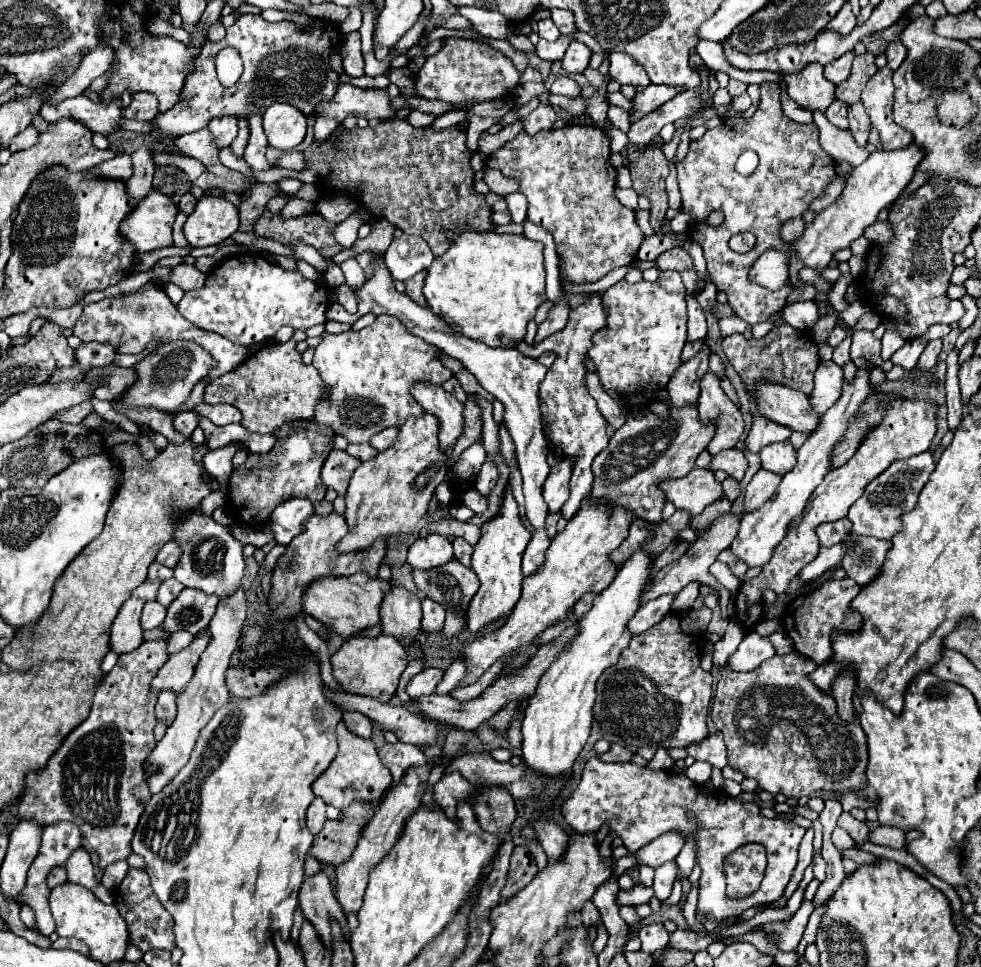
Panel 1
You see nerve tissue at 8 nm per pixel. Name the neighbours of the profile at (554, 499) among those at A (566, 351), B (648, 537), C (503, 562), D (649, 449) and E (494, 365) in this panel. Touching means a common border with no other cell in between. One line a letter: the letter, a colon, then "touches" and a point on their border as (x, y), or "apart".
A: touches (568, 482)
B: apart
C: apart
D: apart
E: touches (541, 492)

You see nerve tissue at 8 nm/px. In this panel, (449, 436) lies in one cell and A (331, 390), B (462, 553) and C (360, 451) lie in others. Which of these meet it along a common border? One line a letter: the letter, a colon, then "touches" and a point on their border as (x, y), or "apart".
A: touches (415, 398)
B: apart
C: apart

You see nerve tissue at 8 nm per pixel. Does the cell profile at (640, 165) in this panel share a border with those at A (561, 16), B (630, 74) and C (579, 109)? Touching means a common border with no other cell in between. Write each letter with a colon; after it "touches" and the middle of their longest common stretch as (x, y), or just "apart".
A: apart
B: apart
C: apart

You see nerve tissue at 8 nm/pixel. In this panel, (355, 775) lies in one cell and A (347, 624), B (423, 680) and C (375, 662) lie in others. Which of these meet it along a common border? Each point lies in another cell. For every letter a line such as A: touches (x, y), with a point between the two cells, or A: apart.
A: apart
B: apart
C: apart

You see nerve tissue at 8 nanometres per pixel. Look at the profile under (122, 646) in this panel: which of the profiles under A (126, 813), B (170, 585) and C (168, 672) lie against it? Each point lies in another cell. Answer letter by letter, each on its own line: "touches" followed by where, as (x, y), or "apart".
A: touches (133, 650)
B: touches (158, 589)
C: apart

